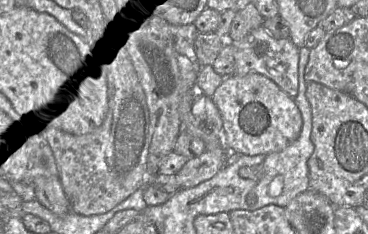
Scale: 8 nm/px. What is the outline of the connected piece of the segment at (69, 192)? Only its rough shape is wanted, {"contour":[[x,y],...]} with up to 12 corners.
{"contour":[[122,39],[100,56],[108,112],[47,128],[70,211],[107,213],[146,185],[144,90]]}

